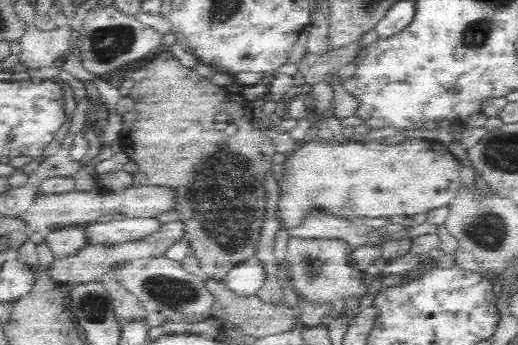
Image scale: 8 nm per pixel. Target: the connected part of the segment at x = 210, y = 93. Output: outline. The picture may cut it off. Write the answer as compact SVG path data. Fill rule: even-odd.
M162 49L152 59L152 63L146 65L144 78L127 91L135 104L130 114L122 116L120 134L121 150L128 155L129 161L137 165L137 172L133 175L136 185L167 187L175 193L174 210L183 225L183 238L188 241L190 252L199 261L201 274L207 279L218 281L222 281L233 267L257 256L260 231L266 214L264 181L273 166L272 157L276 152L272 139L252 126L252 113L257 113L253 102L246 101L239 91L224 89L210 83L208 78L196 75L194 69L182 66L168 49ZM218 113L230 115L238 125L238 131L232 135L232 139L226 139L222 131L214 129L214 117ZM224 193L234 199L226 199Z

